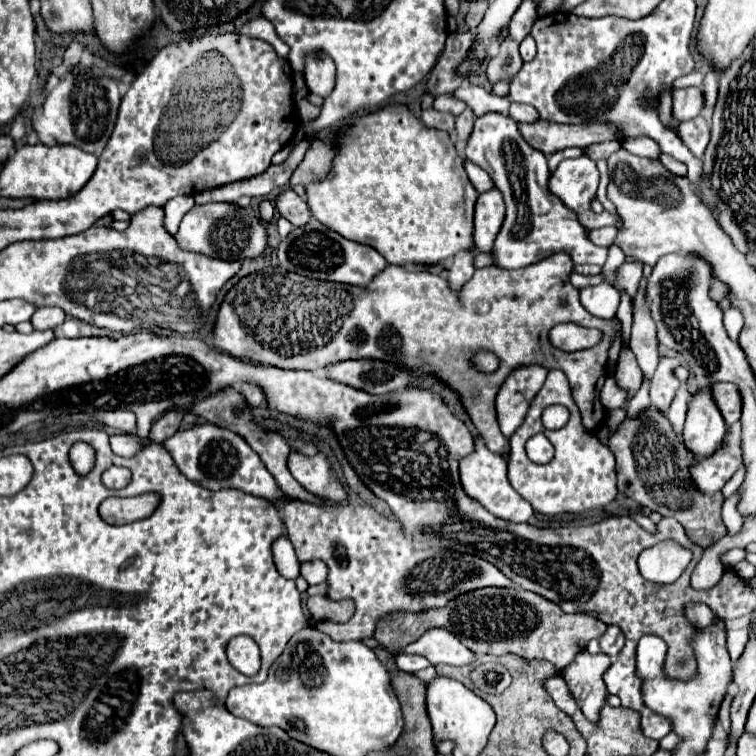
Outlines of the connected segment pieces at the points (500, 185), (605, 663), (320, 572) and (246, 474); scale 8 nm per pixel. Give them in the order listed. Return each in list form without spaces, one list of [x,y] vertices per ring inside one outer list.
[[[489,113],[489,115],[481,115],[475,119],[475,127],[473,127],[473,135],[467,141],[465,147],[465,157],[473,163],[477,163],[479,167],[483,167],[491,179],[495,181],[495,187],[503,193],[505,197],[505,205],[507,205],[507,215],[503,221],[503,227],[495,239],[493,245],[493,257],[495,257],[495,267],[501,269],[521,269],[527,265],[533,265],[553,253],[569,253],[573,265],[595,264],[603,266],[607,259],[607,249],[605,247],[597,247],[593,245],[587,235],[585,229],[581,227],[581,223],[577,221],[577,217],[573,215],[573,211],[569,211],[547,187],[549,181],[549,167],[547,167],[547,157],[529,147],[529,143],[525,143],[525,139],[521,139],[519,133],[519,125],[511,119],[505,117],[501,113]]]
[[[581,651],[575,661],[565,667],[563,677],[569,683],[569,689],[573,691],[581,711],[585,717],[589,717],[593,723],[599,721],[601,707],[607,703],[607,687],[603,681],[603,673],[611,667],[611,657],[605,653],[591,655],[587,651]]]
[[[307,561],[307,563],[301,563],[301,577],[309,585],[319,585],[327,577],[327,565],[323,561]]]
[[[199,423],[189,429],[177,431],[173,437],[163,441],[163,445],[173,455],[181,473],[189,475],[193,483],[205,489],[253,491],[253,495],[263,497],[267,501],[287,499],[287,495],[281,491],[273,475],[261,463],[259,455],[247,445],[247,441],[225,427],[217,427],[213,423]]]

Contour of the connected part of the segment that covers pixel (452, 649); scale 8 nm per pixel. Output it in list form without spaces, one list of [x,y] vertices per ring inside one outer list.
[[[441,627],[425,631],[423,637],[409,643],[405,649],[401,649],[401,653],[423,655],[431,661],[431,665],[447,663],[447,665],[461,667],[461,665],[471,665],[477,659],[473,651],[469,651],[455,635],[451,635]]]

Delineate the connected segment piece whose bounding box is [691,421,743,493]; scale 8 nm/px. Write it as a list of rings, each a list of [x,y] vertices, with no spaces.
[[[737,421],[727,429],[723,445],[711,455],[711,459],[703,459],[693,467],[691,477],[699,491],[715,493],[723,489],[742,463],[741,422]]]

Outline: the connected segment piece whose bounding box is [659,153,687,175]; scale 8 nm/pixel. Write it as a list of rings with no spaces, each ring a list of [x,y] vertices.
[[[661,153],[661,155],[659,155],[659,161],[661,161],[661,163],[663,163],[663,165],[673,173],[673,175],[687,175],[687,167],[685,167],[685,163],[673,159],[671,155]]]

